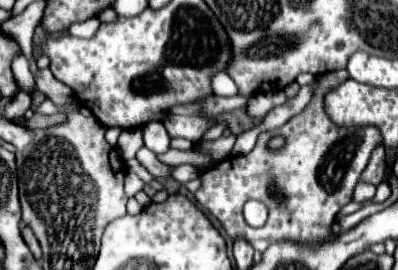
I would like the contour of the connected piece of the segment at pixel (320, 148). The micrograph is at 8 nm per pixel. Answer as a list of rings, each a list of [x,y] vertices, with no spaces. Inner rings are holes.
[[[345,70],[323,74],[323,80],[321,80],[311,104],[301,114],[293,116],[287,122],[283,148],[269,150],[269,146],[267,146],[269,140],[259,140],[259,144],[255,144],[255,148],[249,154],[225,158],[199,174],[201,188],[195,192],[195,198],[203,208],[207,208],[221,222],[223,230],[227,232],[227,236],[231,240],[245,238],[259,252],[263,252],[273,242],[295,242],[295,244],[303,244],[303,246],[321,246],[327,240],[333,240],[331,224],[335,222],[335,216],[341,210],[341,206],[351,202],[353,188],[359,182],[359,176],[365,170],[373,148],[377,144],[381,144],[381,134],[375,126],[339,128],[323,112],[323,104],[321,104],[323,92],[331,86],[337,86],[341,80],[347,80],[347,78],[349,78],[349,74]],[[247,200],[259,200],[269,208],[269,218],[263,228],[251,228],[243,220],[243,204]]]

